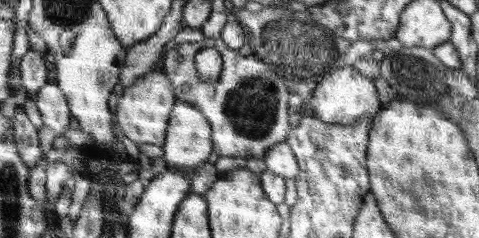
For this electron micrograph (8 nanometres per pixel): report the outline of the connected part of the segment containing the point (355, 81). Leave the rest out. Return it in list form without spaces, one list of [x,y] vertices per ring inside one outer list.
[[[342,66],[335,68],[326,74],[314,88],[309,108],[314,116],[333,125],[351,125],[361,121],[366,114],[376,114],[380,109],[376,87],[369,76],[362,75],[354,66]]]

